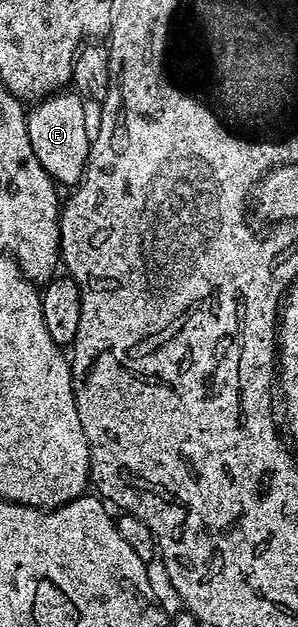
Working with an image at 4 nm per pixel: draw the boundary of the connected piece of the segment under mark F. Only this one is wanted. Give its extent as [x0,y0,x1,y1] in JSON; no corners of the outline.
[25,90,91,186]

